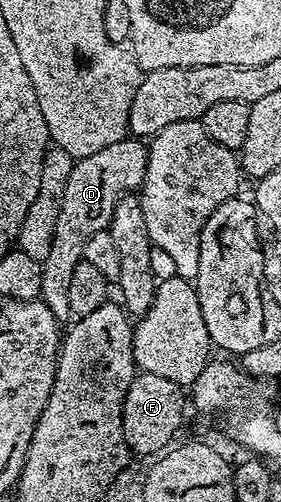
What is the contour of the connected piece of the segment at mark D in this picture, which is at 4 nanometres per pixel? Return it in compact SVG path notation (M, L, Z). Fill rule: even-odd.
M125 138L98 150L98 154L90 154L86 158L75 161L70 170L70 178L66 178L66 190L62 194L62 206L58 209L58 222L54 222L54 242L50 242L50 254L41 263L42 286L39 299L50 306L57 320L64 322L70 316L70 274L74 274L74 266L84 259L86 238L105 231L114 212L114 206L121 196L132 194L139 189L144 180L146 162L148 161L148 145L140 138Z

